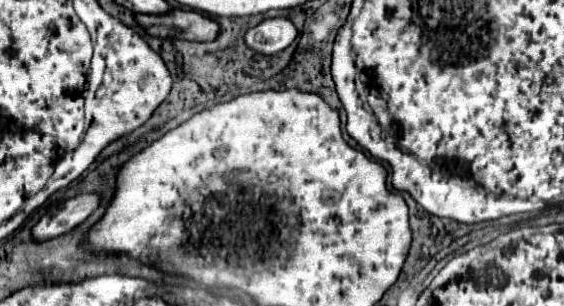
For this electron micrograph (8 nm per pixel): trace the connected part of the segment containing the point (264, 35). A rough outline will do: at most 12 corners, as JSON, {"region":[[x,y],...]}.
{"region":[[285,17],[265,19],[245,33],[245,43],[277,55],[297,37]]}

